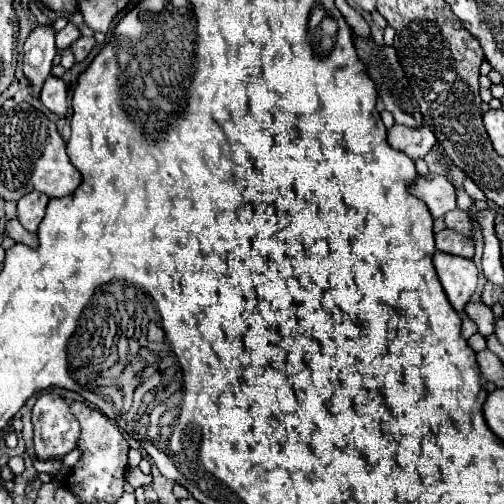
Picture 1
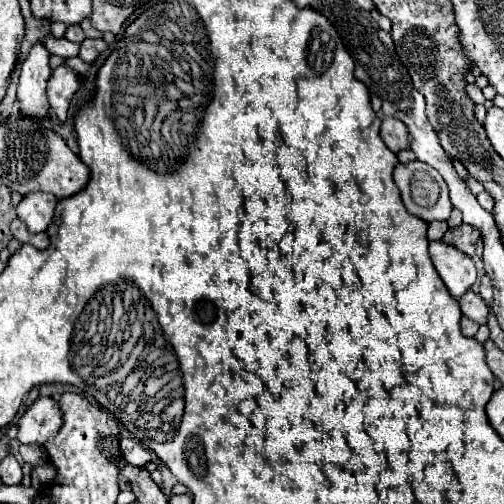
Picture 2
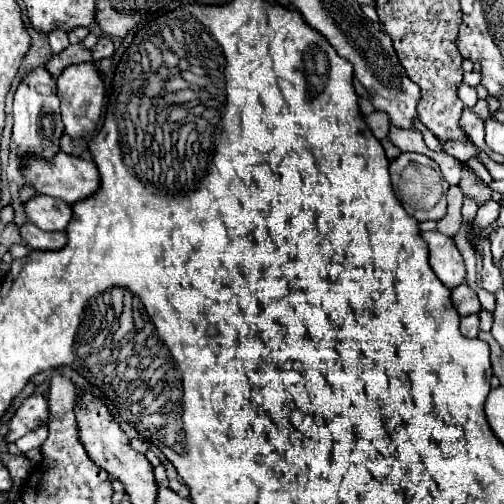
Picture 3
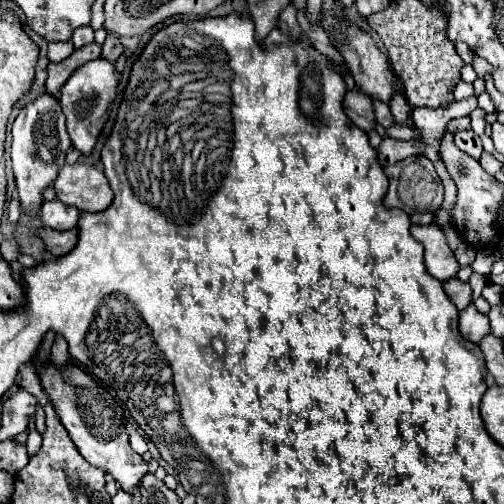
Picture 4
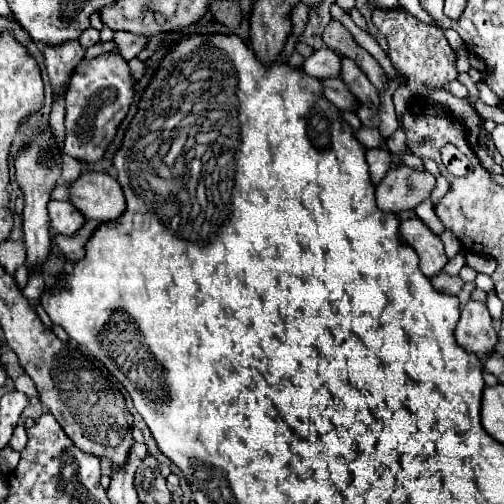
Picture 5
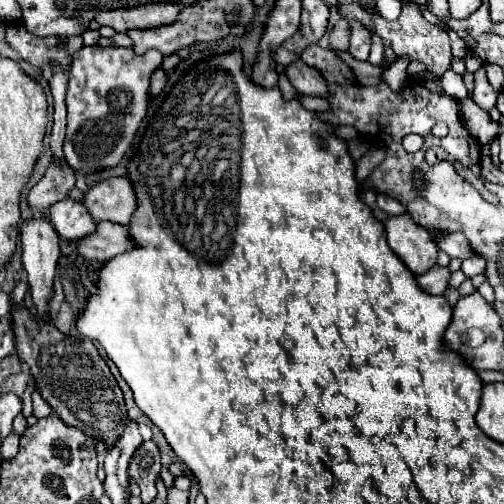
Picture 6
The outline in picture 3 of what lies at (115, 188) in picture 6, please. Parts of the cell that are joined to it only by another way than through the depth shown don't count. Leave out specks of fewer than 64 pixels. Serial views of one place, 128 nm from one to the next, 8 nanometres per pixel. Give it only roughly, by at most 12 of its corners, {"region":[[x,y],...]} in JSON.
{"region":[[58,152],[24,160],[26,184],[74,204],[100,186],[94,162]]}

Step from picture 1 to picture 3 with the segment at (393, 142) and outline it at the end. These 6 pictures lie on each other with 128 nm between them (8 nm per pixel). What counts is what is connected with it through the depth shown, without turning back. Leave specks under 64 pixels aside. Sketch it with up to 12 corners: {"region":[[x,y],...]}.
{"region":[[372,112],[364,116],[378,140],[388,136],[388,114]]}

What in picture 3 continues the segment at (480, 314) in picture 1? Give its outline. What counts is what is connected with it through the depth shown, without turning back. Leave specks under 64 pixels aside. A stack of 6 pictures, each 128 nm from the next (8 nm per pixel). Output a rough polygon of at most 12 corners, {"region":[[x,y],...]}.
{"region":[[466,284],[452,290],[460,316],[480,312],[478,296]]}

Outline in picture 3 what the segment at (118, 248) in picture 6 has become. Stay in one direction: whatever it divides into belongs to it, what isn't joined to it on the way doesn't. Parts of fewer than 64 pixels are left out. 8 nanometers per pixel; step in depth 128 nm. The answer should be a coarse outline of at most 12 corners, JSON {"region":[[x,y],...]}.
{"region":[[32,222],[20,228],[24,242],[34,250],[60,250],[66,232],[44,232]]}

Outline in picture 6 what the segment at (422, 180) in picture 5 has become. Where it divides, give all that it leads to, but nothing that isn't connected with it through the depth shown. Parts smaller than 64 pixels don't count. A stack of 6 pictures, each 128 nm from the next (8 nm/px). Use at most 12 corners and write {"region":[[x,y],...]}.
{"region":[[378,194],[376,202],[388,216],[406,212],[404,204],[388,196]]}

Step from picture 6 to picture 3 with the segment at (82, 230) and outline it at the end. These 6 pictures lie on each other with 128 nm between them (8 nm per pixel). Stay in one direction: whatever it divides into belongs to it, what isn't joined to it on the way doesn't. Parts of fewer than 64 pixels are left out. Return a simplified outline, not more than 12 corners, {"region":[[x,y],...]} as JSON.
{"region":[[36,196],[24,208],[42,230],[66,230],[72,208],[50,196]]}

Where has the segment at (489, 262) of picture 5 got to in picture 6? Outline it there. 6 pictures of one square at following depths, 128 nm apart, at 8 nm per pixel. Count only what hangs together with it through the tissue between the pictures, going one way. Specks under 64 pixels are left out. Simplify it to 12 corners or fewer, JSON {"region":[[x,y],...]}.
{"region":[[480,256],[464,260],[460,270],[466,278],[484,274],[486,262]]}

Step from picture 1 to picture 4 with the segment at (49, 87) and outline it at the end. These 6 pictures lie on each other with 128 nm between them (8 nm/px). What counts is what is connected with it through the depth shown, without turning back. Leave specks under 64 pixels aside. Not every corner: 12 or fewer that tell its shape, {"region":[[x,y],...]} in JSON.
{"region":[[98,58],[64,84],[72,146],[88,156],[118,94],[114,64]]}

